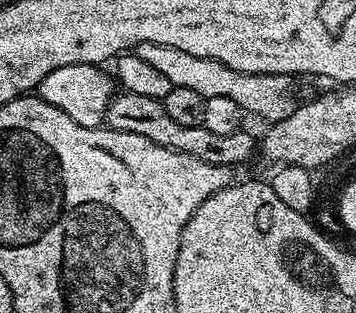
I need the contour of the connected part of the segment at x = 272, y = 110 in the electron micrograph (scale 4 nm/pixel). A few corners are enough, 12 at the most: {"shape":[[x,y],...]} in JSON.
{"shape":[[167,44],[139,60],[173,86],[227,96],[246,115],[283,120],[299,105],[287,74],[235,72]]}

